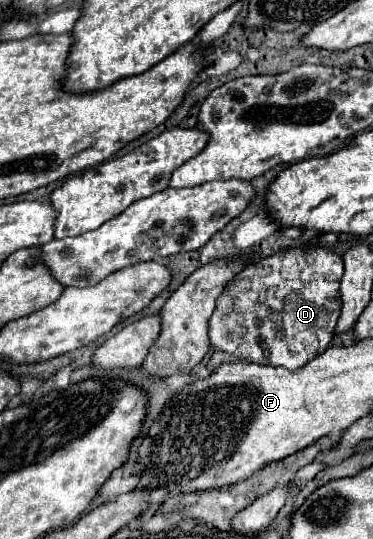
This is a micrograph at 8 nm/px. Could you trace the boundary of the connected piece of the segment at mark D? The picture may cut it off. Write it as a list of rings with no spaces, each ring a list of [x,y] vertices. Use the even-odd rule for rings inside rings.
[[[315,245],[309,249],[291,247],[281,249],[269,257],[251,263],[237,273],[217,299],[213,317],[209,319],[209,337],[215,349],[227,351],[243,361],[259,365],[281,365],[285,369],[299,369],[319,353],[323,353],[333,337],[339,319],[339,281],[343,277],[343,259],[335,251]]]

